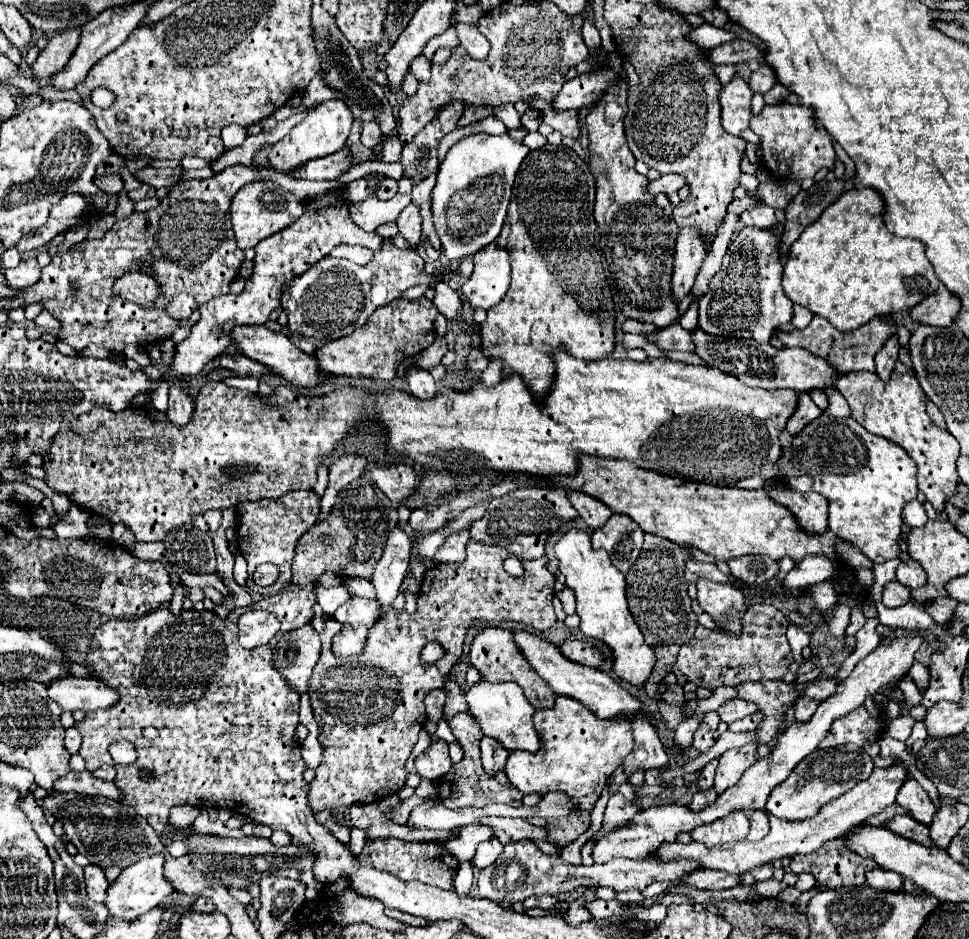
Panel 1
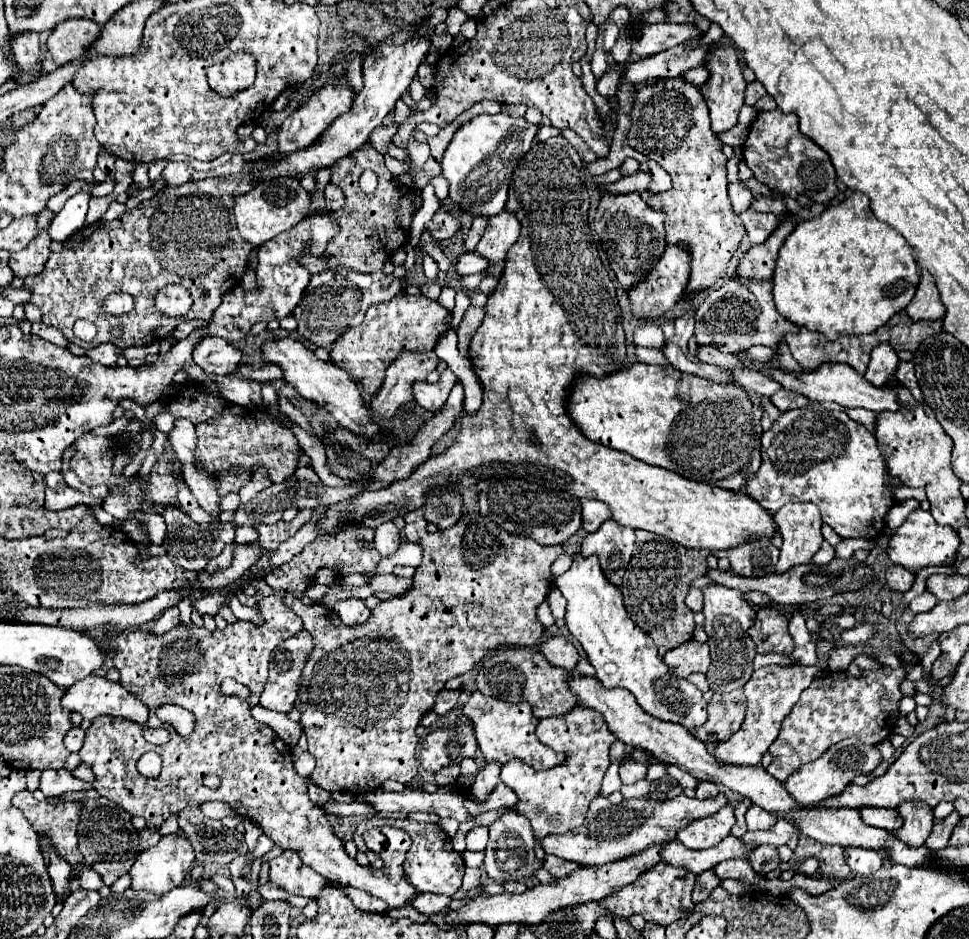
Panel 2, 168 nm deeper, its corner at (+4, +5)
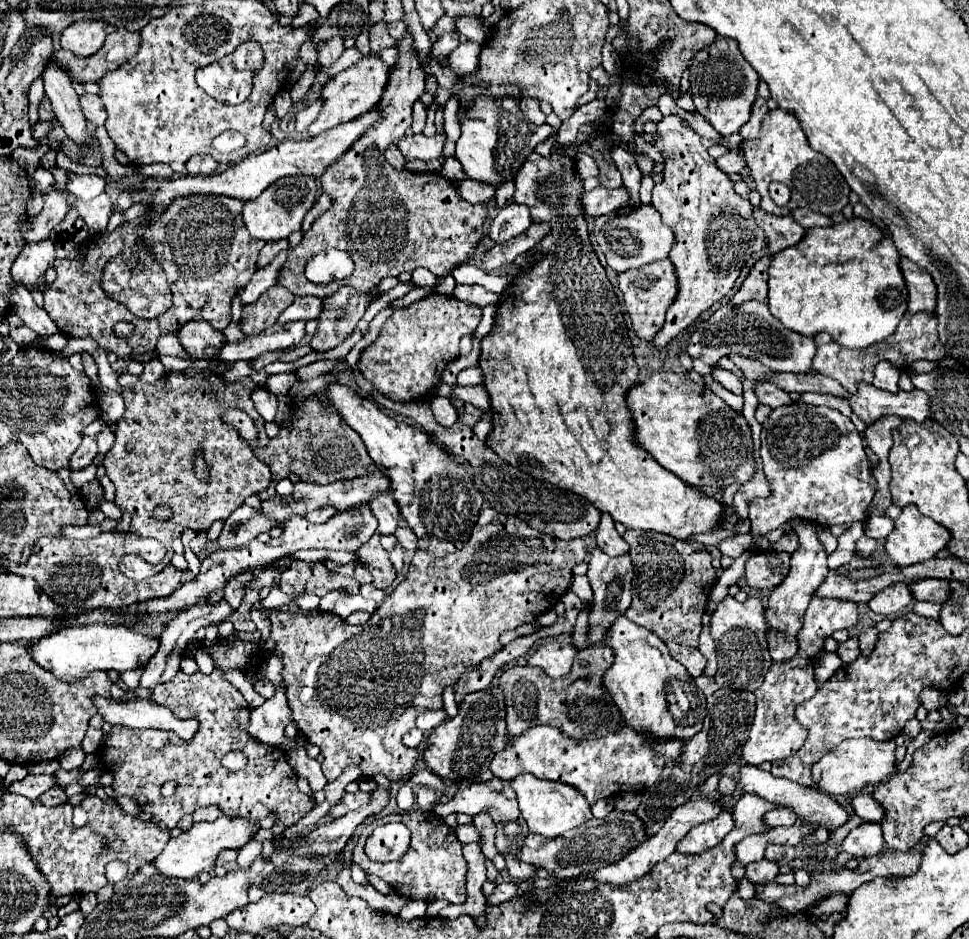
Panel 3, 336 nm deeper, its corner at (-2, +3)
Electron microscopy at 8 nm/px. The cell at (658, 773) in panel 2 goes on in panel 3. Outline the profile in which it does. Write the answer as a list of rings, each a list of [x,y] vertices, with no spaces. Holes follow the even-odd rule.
[[[535,725],[525,731],[513,745],[505,747],[491,761],[491,771],[495,777],[513,781],[513,777],[521,773],[533,773],[539,779],[561,781],[575,787],[583,797],[593,805],[599,799],[615,797],[619,793],[639,793],[651,787],[665,767],[663,757],[659,757],[649,743],[645,743],[633,729],[623,727],[619,733],[593,739],[593,741],[573,741],[557,733],[557,729],[549,725]]]

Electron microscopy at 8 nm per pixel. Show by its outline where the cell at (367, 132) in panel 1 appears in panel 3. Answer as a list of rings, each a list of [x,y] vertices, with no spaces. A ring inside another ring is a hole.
[[[389,145],[387,147],[387,151],[385,151],[385,159],[387,159],[387,163],[391,165],[391,167],[395,167],[395,169],[405,169],[405,157],[401,157],[401,151],[397,149],[397,145]]]

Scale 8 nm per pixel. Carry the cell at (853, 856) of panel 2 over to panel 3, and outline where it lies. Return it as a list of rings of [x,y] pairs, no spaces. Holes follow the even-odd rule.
[[[863,821],[859,827],[855,827],[843,841],[843,851],[859,857],[877,855],[885,847],[881,825]]]

